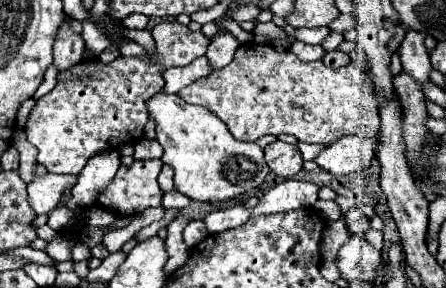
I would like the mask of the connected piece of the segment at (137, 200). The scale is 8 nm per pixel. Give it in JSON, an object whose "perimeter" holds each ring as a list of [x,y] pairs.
{"perimeter":[[[135,160],[131,166],[121,166],[113,182],[101,192],[97,204],[119,212],[119,216],[135,216],[145,208],[161,204],[161,188],[157,176],[161,160]]]}

